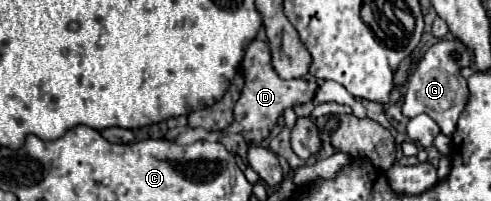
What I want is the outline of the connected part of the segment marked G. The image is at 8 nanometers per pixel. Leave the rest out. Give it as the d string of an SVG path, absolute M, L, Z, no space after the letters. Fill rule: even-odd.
M441 38L435 42L419 60L417 68L413 70L409 82L407 82L407 92L403 100L403 114L407 118L413 118L417 114L429 114L437 124L441 124L441 132L445 136L451 136L457 126L457 118L463 112L467 100L469 100L469 90L467 90L467 80L461 76L461 68L471 66L475 60L473 52L465 52L465 46L459 40L447 40ZM457 50L461 54L459 62L453 62L451 52Z

